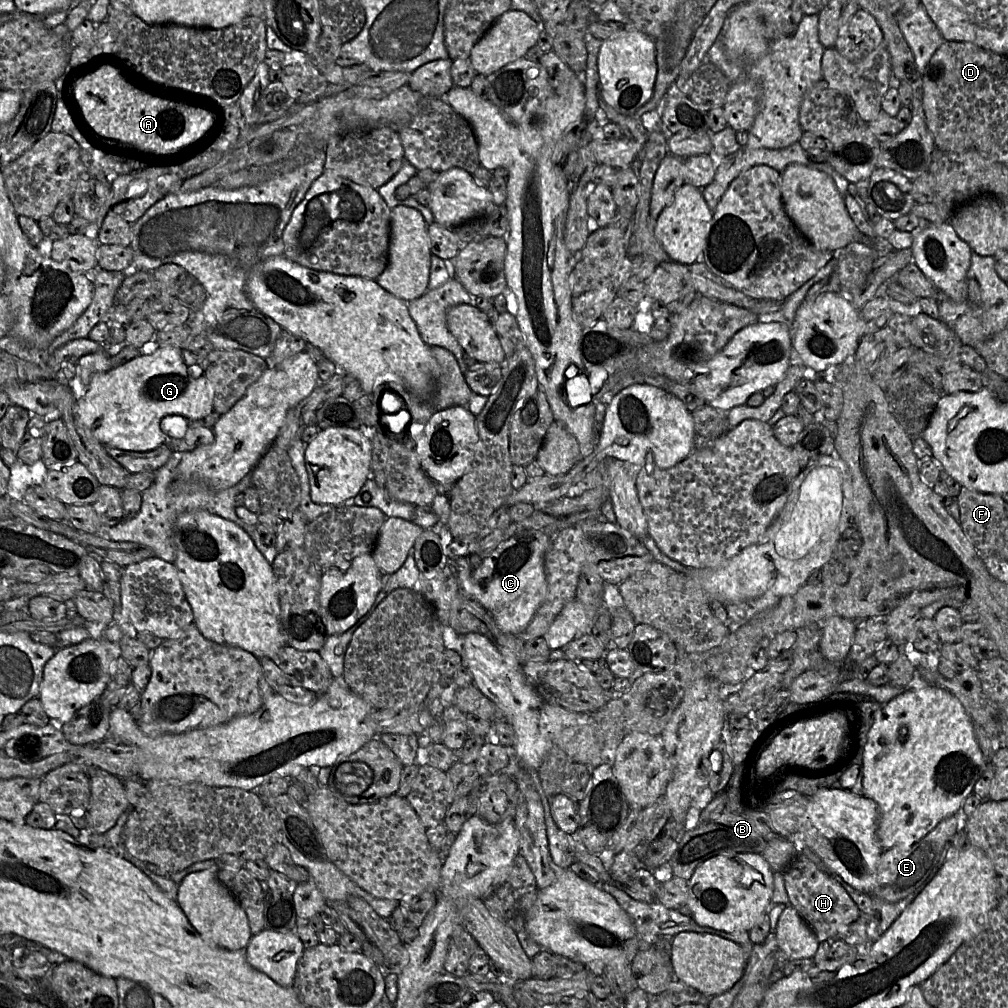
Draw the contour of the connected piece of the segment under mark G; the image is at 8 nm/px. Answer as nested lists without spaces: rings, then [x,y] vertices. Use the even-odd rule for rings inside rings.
[[[174,346],[159,347],[154,352],[130,360],[124,365],[101,372],[92,378],[81,396],[76,400],[79,422],[90,429],[95,438],[106,447],[128,451],[149,451],[161,445],[170,445],[171,440],[182,438],[186,425],[203,419],[213,410],[214,391],[199,365],[188,368],[182,360],[182,350]],[[173,419],[182,421],[184,427],[176,432]]]

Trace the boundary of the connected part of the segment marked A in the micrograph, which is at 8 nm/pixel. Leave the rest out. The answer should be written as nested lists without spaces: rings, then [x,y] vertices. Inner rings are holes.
[[[109,65],[77,79],[73,85],[73,94],[89,129],[108,141],[139,152],[173,152],[201,139],[212,129],[212,115],[208,111],[143,93],[127,83]]]

